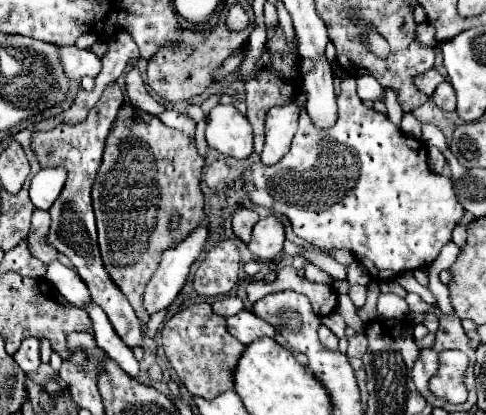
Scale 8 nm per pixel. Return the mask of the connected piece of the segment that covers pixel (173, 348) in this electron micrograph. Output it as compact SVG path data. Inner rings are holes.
M200 302L188 306L166 322L162 328L162 348L190 394L214 398L220 392L232 390L230 374L244 350L244 344L226 330L226 320L214 314L210 304Z

